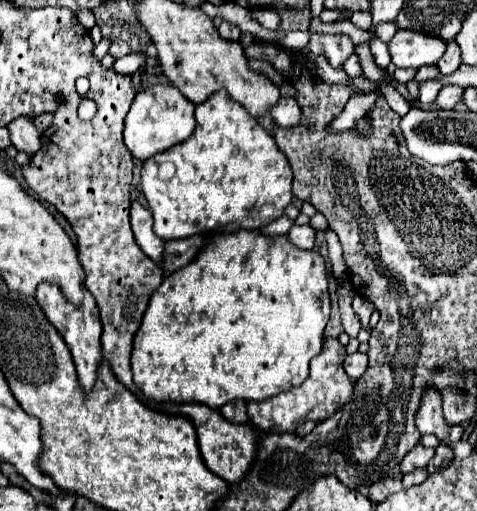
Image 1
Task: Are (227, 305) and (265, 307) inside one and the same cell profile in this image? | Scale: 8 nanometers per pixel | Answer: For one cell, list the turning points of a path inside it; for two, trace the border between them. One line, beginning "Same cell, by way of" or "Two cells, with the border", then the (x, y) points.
Same cell, by way of (246, 306)

